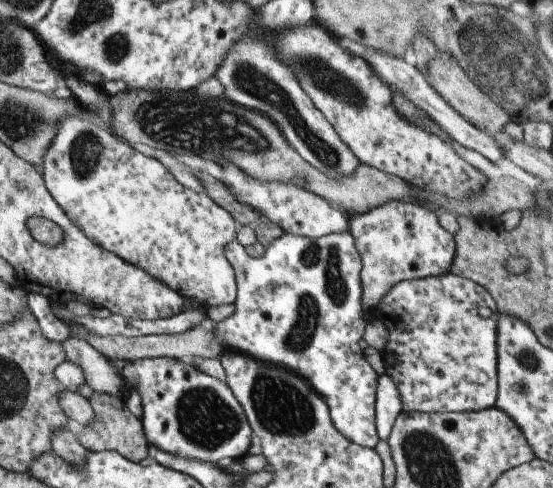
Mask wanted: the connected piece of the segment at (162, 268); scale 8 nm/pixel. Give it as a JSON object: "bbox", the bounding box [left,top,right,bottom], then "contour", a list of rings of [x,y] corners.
{"bbox":[39,114,236,309],"contour":[[[86,114],[83,115],[64,115],[56,125],[54,125],[54,137],[50,141],[50,147],[46,149],[44,157],[42,157],[42,167],[39,172],[42,175],[44,187],[48,194],[56,201],[56,204],[64,215],[68,215],[68,219],[72,223],[76,223],[76,227],[82,229],[82,234],[86,235],[94,245],[98,245],[100,249],[120,257],[126,263],[132,263],[134,267],[146,271],[148,275],[152,275],[156,281],[164,283],[166,287],[170,287],[172,291],[176,291],[180,297],[192,299],[196,303],[202,305],[202,309],[208,309],[212,306],[228,305],[235,301],[236,281],[230,264],[224,258],[224,245],[235,240],[234,223],[230,213],[222,207],[218,207],[212,199],[209,199],[204,193],[196,193],[190,189],[183,187],[176,181],[162,163],[156,161],[154,157],[141,154],[135,147],[130,146],[118,136],[111,134],[107,128],[104,128],[97,120],[94,120]]]}

